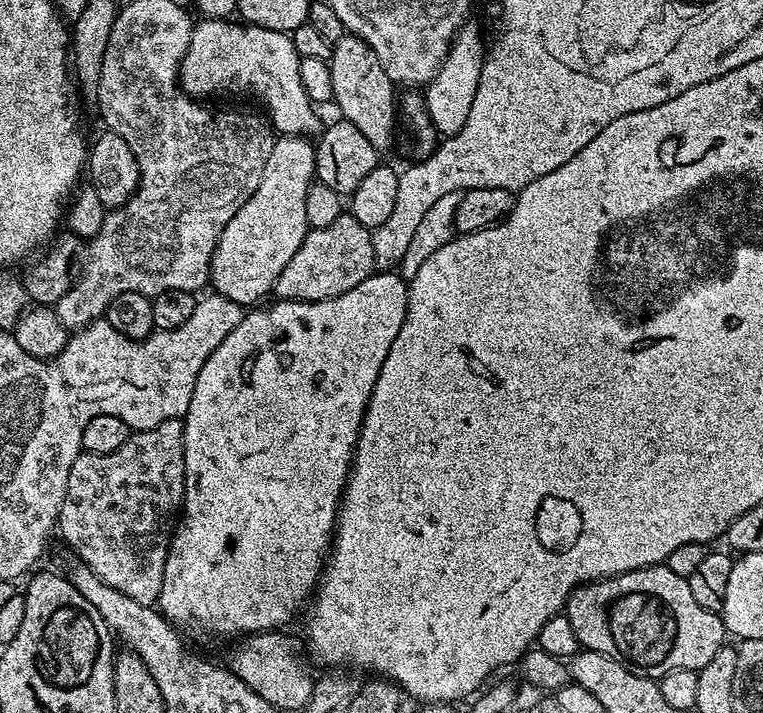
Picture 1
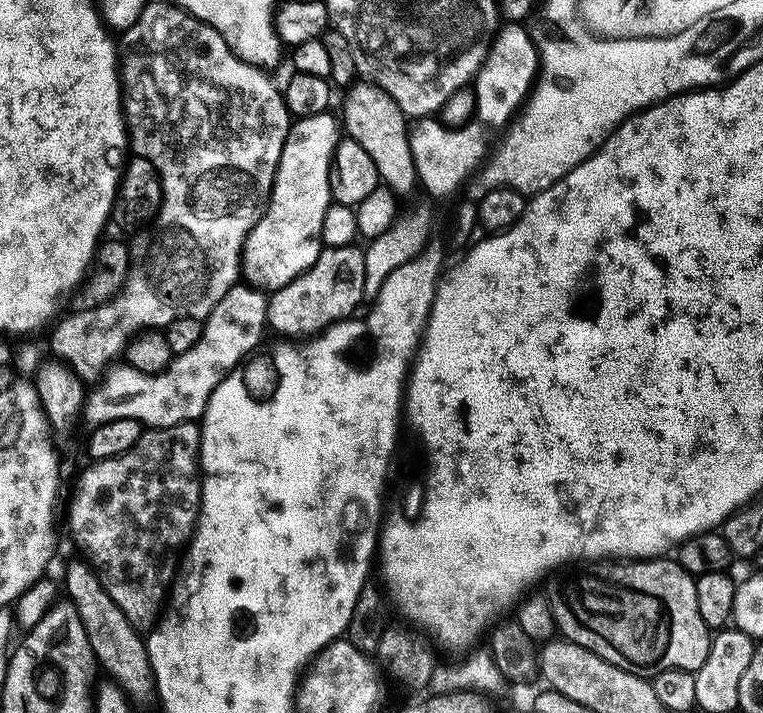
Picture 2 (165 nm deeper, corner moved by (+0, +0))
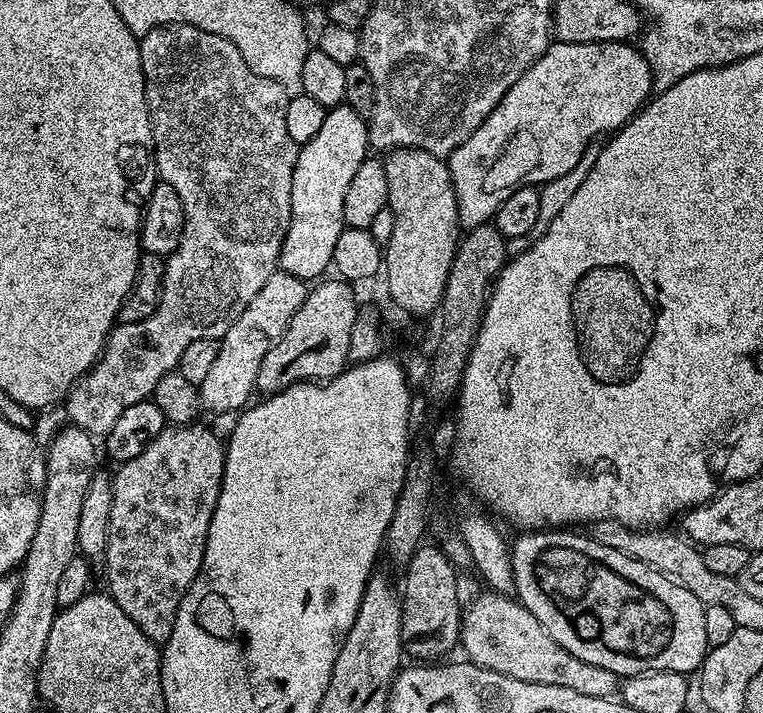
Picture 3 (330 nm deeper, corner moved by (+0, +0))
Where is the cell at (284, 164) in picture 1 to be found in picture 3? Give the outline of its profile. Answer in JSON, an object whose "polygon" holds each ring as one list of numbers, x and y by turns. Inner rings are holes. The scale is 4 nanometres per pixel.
{"polygon":[[352,106,327,109,318,134,306,141,297,154,293,168,291,216,288,227,282,232,278,264,283,271,305,282,315,281,327,273,324,271,329,271,334,242,346,227,342,218,346,186,350,184,354,170,370,152,368,125,365,117,360,117,356,111]]}

